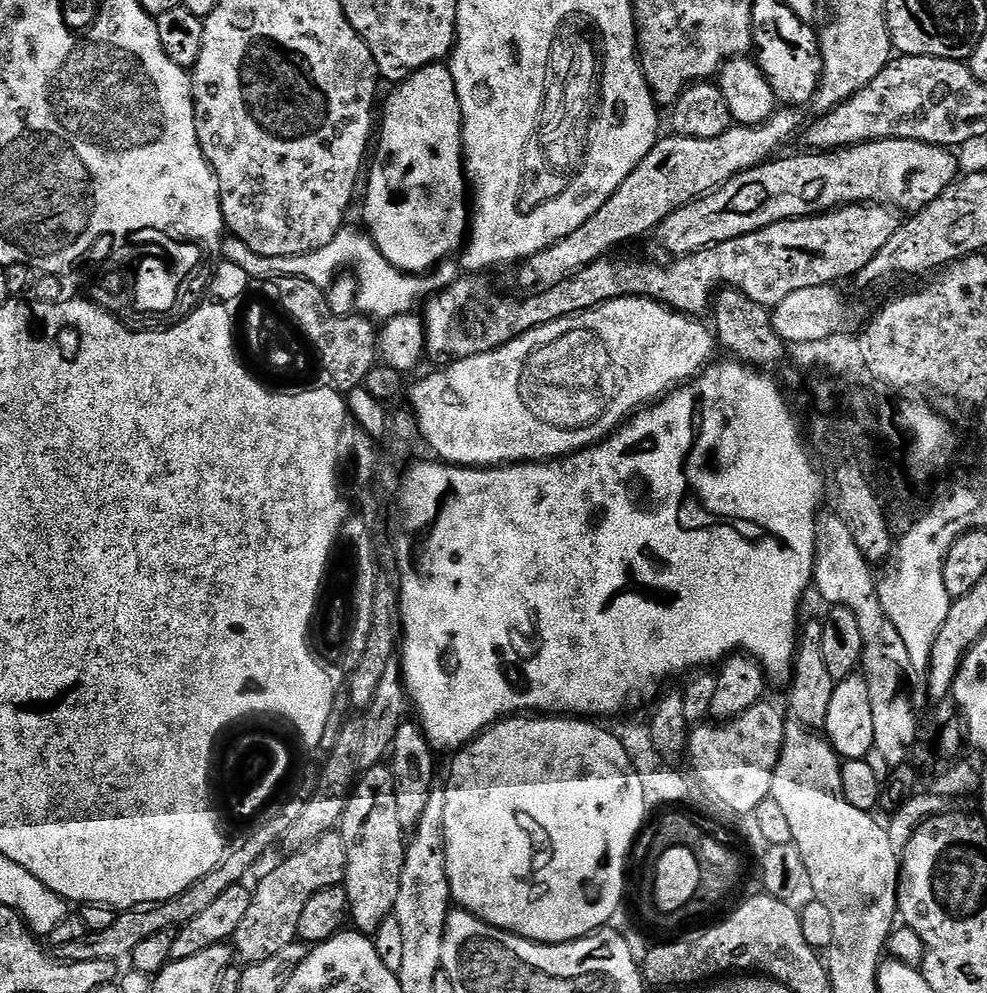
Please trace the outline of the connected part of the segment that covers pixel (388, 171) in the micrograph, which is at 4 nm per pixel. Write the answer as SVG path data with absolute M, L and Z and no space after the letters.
M447 63L419 68L414 75L399 81L393 88L396 89L389 94L388 101L382 104L384 117L378 120L380 149L377 152L375 149L366 176L368 193L364 196L363 223L378 250L382 250L386 262L393 264L399 272L427 274L445 260L455 257L463 249L470 231L470 185L466 175L464 119L452 69Z

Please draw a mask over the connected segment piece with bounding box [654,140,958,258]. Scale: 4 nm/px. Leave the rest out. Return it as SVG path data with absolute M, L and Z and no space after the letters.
M871 140L869 144L858 144L834 152L804 155L808 156L788 156L785 160L773 158L766 164L759 164L756 168L730 178L730 182L715 188L710 194L674 210L674 214L670 214L670 218L663 220L656 229L655 239L660 239L660 244L669 252L669 257L679 258L715 244L742 238L742 234L754 234L783 220L818 216L836 208L844 208L848 204L879 204L900 214L911 214L930 206L930 202L938 198L938 194L942 194L958 179L956 160L949 149L939 148L936 144L923 144L917 140Z

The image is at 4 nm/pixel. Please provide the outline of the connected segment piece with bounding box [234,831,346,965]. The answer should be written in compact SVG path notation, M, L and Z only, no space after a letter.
M339 831L327 832L318 838L310 846L306 846L301 852L293 852L283 857L285 860L281 864L276 864L260 881L257 882L256 888L251 889L252 901L250 910L244 915L244 919L239 924L238 930L234 937L234 952L237 957L244 959L245 965L266 962L266 958L278 954L278 950L297 943L298 940L298 921L302 919L302 909L305 908L306 902L318 894L318 890L335 888L343 885L344 875L346 874L346 842L342 842Z

